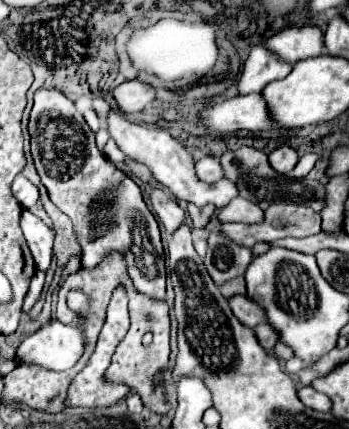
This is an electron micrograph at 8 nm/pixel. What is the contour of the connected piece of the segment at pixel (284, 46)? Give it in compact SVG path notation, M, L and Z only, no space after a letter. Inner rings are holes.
M311 25L287 27L267 39L263 39L263 45L271 53L277 53L277 57L281 57L281 61L289 61L293 65L301 59L321 55L323 33L319 27L311 27Z

